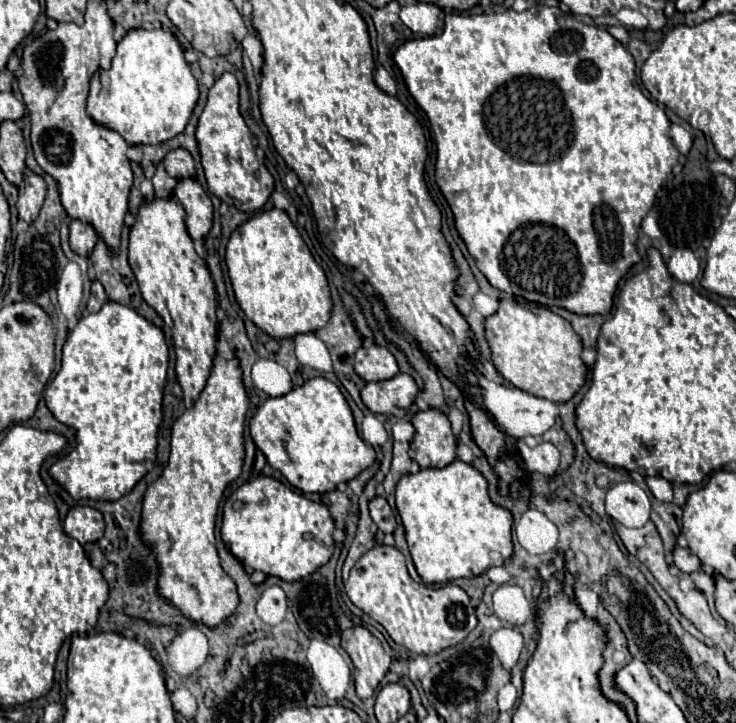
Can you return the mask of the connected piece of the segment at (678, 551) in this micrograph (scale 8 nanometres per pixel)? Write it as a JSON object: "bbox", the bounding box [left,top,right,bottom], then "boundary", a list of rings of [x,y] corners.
{"bbox":[673,546,701,572],"boundary":[[[677,546],[673,552],[673,564],[677,564],[677,568],[683,572],[701,570],[701,560],[697,560],[697,556],[693,556],[689,548],[681,548],[681,546]]]}

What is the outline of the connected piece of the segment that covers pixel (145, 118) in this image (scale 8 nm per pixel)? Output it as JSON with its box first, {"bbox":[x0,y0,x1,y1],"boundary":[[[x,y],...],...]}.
{"bbox":[87,28,199,146],"boundary":[[[133,28],[117,44],[117,52],[111,60],[111,68],[109,70],[99,68],[95,72],[87,100],[87,112],[97,124],[103,124],[119,132],[133,146],[161,144],[185,130],[191,112],[197,104],[197,98],[199,98],[197,80],[191,74],[191,68],[183,56],[183,48],[179,40],[171,32],[165,32],[163,28],[151,28],[151,30]]]}

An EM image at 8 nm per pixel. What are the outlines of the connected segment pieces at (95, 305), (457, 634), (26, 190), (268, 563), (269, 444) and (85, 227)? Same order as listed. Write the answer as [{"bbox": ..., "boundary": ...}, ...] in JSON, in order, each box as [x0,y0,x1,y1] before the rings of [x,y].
[{"bbox":[87,280,107,312],"boundary":[[[95,280],[93,286],[91,286],[91,296],[89,296],[89,302],[87,302],[87,310],[97,312],[105,302],[107,302],[107,294],[103,290],[103,284],[99,280]]]},{"bbox":[345,546,477,654],"boundary":[[[375,546],[365,552],[351,568],[345,592],[357,608],[389,632],[393,642],[415,654],[437,654],[457,646],[477,626],[475,608],[465,590],[455,584],[425,586],[415,582],[407,572],[403,554],[395,546]]]},{"bbox":[17,172,47,224],"boundary":[[[29,172],[23,178],[23,186],[21,186],[19,198],[17,198],[17,212],[19,212],[21,220],[31,224],[39,216],[39,210],[45,200],[45,190],[47,190],[47,186],[41,176]]]},{"bbox":[221,476,335,582],"boundary":[[[269,476],[241,484],[223,506],[221,538],[225,546],[245,566],[287,582],[301,580],[329,562],[335,546],[333,530],[335,524],[325,504],[313,502]]]},{"bbox":[251,378,375,494],"boundary":[[[311,378],[303,386],[293,388],[285,396],[267,398],[251,420],[251,438],[255,440],[257,448],[267,456],[271,468],[279,470],[291,486],[295,486],[305,494],[331,492],[341,482],[349,482],[357,478],[365,468],[369,468],[375,462],[375,450],[359,438],[345,396],[333,382],[325,378]]]},{"bbox":[69,220,97,256],"boundary":[[[71,220],[69,224],[69,242],[73,252],[77,252],[79,256],[89,256],[91,250],[95,248],[97,242],[97,232],[93,230],[91,224],[81,222],[81,220]]]}]

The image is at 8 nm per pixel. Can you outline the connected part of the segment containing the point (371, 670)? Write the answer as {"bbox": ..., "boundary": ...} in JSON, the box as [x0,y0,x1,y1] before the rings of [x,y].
{"bbox":[341,626,391,698],"boundary":[[[353,626],[341,634],[341,648],[351,656],[355,666],[355,690],[359,698],[371,698],[379,686],[379,682],[385,678],[391,666],[391,656],[383,650],[381,642],[365,628],[365,626]]]}

